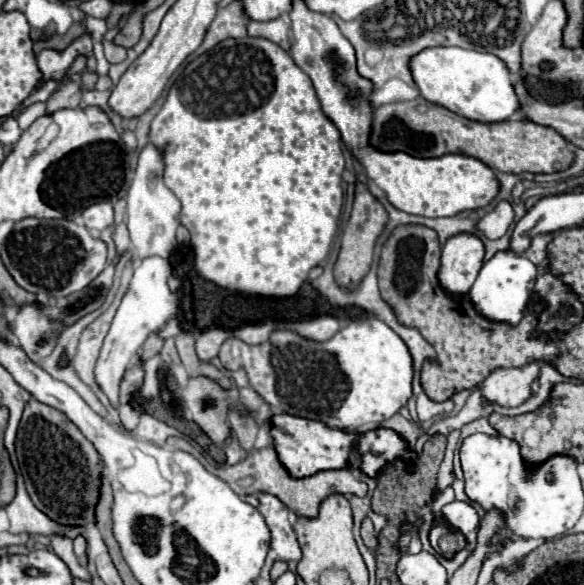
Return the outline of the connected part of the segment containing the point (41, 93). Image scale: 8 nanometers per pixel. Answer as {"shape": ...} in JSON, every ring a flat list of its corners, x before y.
{"shape":[[50,78,40,90,36,90,34,94,30,94,28,98,26,98,26,102,22,104,22,108,20,108,20,112,24,112,30,104,36,104,36,102,46,102,48,98,50,98,50,94,54,92,54,88,56,88,56,82,54,82,54,78]]}

